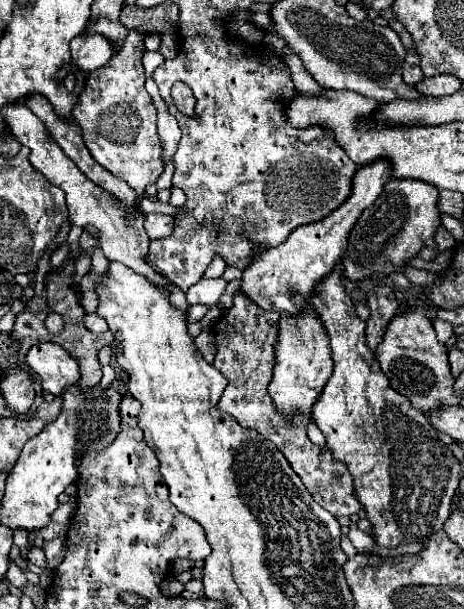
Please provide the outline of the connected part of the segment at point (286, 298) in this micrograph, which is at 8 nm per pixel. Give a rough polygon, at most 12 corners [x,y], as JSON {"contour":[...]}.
{"contour":[[361,166],[325,220],[255,256],[239,290],[263,310],[297,314],[347,248],[355,220],[389,180]]}

